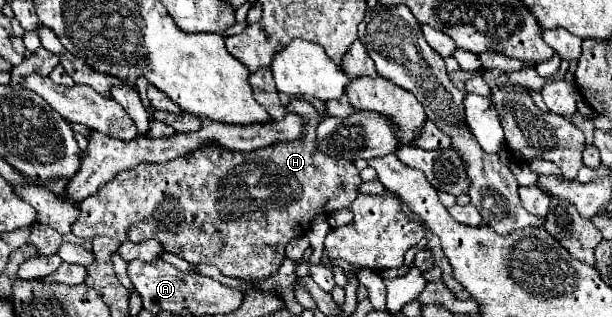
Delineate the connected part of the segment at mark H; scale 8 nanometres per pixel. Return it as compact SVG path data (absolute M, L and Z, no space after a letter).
M290 100L286 104L286 112L306 118L306 134L298 142L278 142L250 154L204 146L194 154L184 154L182 158L174 158L164 164L138 164L128 172L120 172L108 184L108 190L100 188L98 194L80 204L80 218L72 226L72 234L84 240L106 236L116 242L144 242L154 238L162 242L166 252L172 252L192 264L216 266L224 276L242 280L270 278L284 260L286 244L292 238L306 234L314 216L348 208L358 196L358 184L362 182L350 160L332 158L316 148L316 128L322 116L308 100Z

